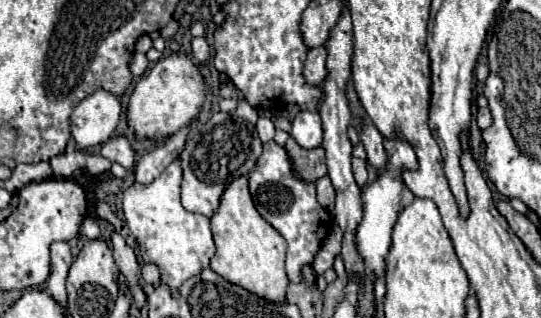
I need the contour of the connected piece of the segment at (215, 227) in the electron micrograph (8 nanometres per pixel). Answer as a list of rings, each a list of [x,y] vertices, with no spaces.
[[[246,176],[236,178],[222,192],[220,206],[210,218],[210,226],[216,244],[216,254],[210,262],[210,268],[228,282],[238,284],[270,302],[284,302],[288,286],[284,270],[286,240],[254,208]]]

